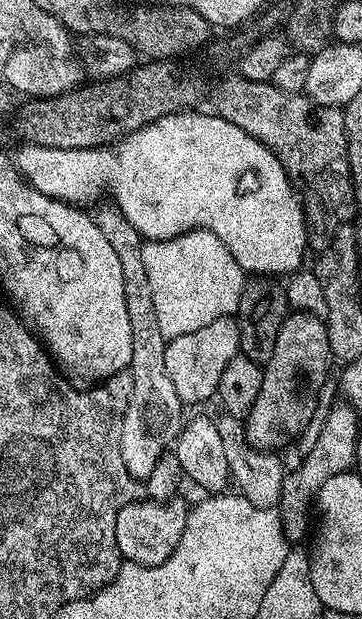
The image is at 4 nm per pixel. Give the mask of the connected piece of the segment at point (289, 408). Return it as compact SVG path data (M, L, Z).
M292 312L285 318L282 328L278 328L278 340L274 340L274 352L270 355L270 360L263 363L264 375L262 376L262 388L257 399L254 400L253 406L250 408L246 417L246 438L251 445L269 452L275 451L276 446L284 446L291 440L295 434L300 434L308 426L308 421L316 414L316 397L320 394L320 389L324 386L324 381L328 378L328 369L334 366L332 349L330 348L330 340L328 339L328 324L325 319L319 318L315 314Z

